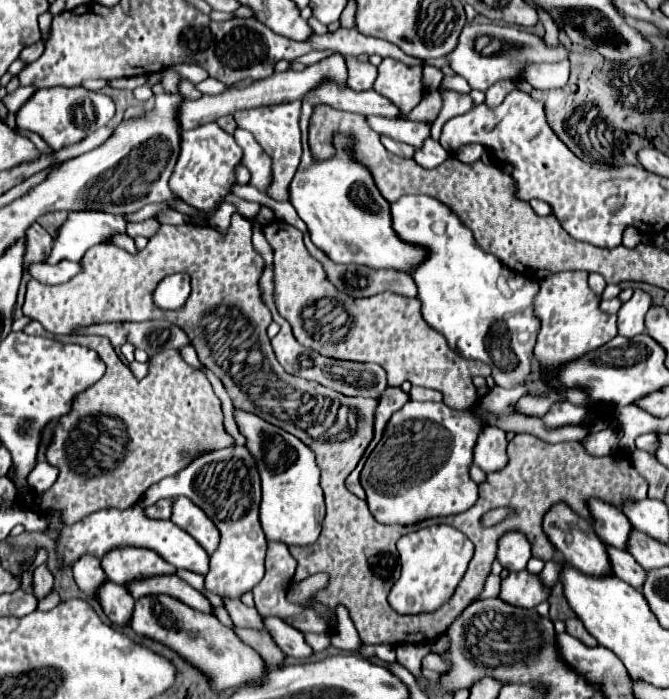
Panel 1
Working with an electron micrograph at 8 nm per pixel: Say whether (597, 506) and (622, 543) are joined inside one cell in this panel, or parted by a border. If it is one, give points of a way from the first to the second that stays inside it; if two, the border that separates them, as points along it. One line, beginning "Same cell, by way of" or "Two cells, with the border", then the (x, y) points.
Same cell, by way of (618, 539)

